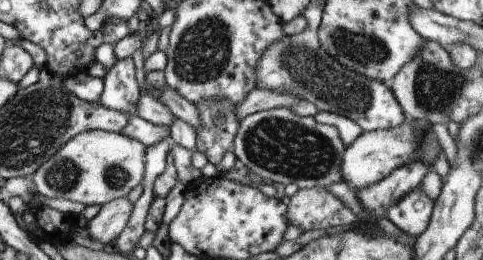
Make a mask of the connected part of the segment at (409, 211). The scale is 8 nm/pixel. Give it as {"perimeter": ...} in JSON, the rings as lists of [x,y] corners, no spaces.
{"perimeter":[[[417,187],[407,196],[403,196],[397,204],[393,204],[393,208],[387,208],[385,214],[401,233],[418,237],[427,228],[433,207],[434,202]]]}

